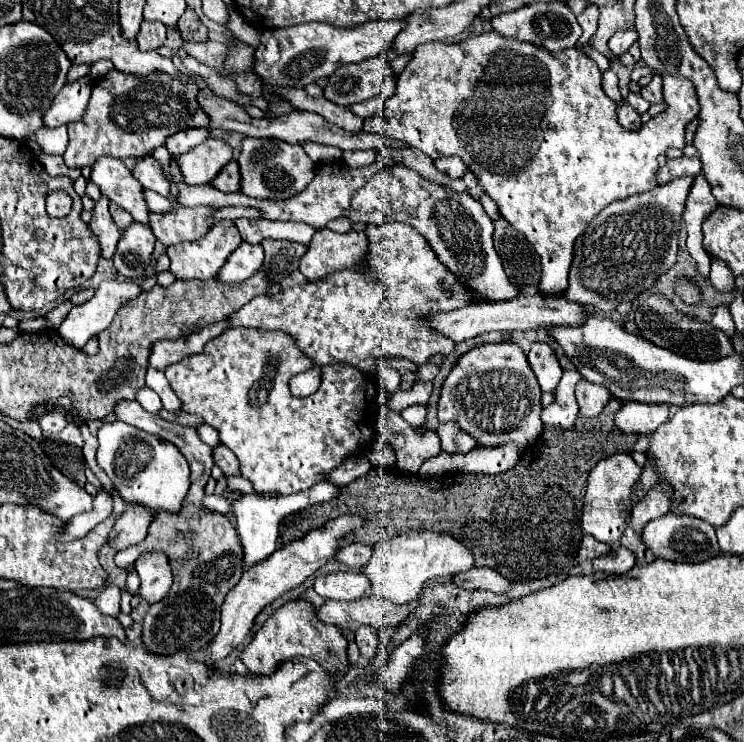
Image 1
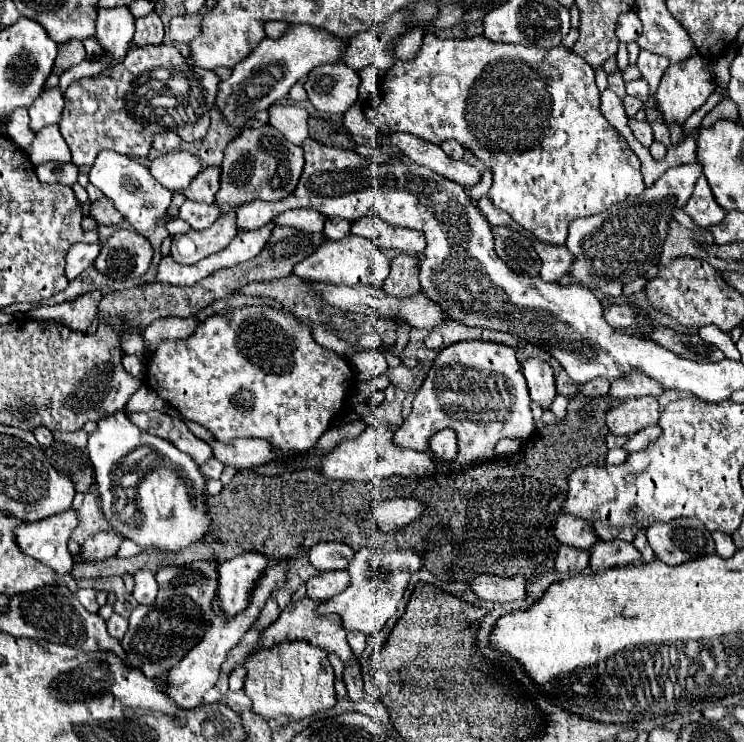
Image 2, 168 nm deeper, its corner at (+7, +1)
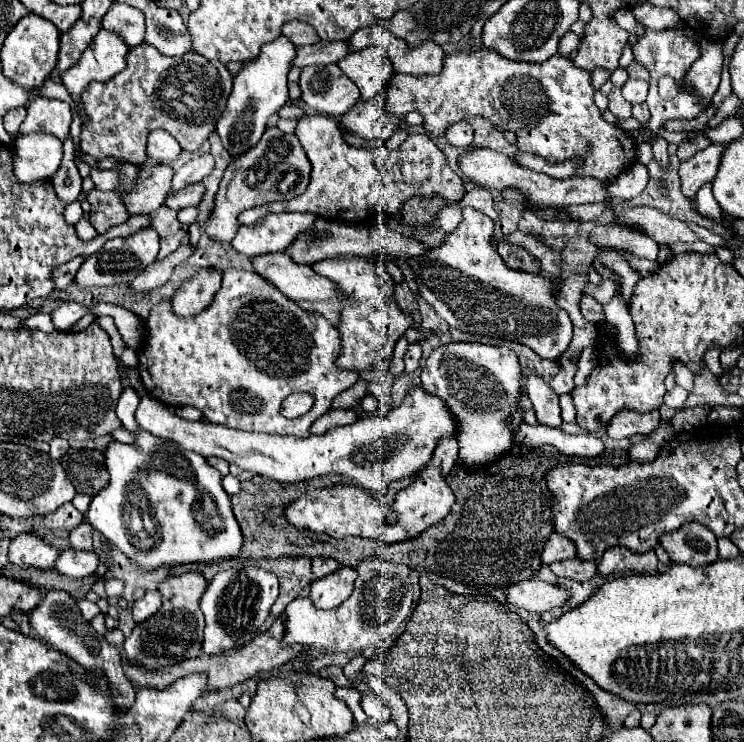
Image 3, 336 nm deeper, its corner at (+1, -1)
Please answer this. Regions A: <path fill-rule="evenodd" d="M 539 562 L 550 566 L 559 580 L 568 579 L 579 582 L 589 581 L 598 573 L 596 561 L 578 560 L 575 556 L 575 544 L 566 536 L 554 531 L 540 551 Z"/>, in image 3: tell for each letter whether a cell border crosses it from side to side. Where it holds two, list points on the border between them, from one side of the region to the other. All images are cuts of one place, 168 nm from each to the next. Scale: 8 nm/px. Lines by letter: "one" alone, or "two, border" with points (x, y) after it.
A: two, border (576, 557), (566, 557), (549, 565)

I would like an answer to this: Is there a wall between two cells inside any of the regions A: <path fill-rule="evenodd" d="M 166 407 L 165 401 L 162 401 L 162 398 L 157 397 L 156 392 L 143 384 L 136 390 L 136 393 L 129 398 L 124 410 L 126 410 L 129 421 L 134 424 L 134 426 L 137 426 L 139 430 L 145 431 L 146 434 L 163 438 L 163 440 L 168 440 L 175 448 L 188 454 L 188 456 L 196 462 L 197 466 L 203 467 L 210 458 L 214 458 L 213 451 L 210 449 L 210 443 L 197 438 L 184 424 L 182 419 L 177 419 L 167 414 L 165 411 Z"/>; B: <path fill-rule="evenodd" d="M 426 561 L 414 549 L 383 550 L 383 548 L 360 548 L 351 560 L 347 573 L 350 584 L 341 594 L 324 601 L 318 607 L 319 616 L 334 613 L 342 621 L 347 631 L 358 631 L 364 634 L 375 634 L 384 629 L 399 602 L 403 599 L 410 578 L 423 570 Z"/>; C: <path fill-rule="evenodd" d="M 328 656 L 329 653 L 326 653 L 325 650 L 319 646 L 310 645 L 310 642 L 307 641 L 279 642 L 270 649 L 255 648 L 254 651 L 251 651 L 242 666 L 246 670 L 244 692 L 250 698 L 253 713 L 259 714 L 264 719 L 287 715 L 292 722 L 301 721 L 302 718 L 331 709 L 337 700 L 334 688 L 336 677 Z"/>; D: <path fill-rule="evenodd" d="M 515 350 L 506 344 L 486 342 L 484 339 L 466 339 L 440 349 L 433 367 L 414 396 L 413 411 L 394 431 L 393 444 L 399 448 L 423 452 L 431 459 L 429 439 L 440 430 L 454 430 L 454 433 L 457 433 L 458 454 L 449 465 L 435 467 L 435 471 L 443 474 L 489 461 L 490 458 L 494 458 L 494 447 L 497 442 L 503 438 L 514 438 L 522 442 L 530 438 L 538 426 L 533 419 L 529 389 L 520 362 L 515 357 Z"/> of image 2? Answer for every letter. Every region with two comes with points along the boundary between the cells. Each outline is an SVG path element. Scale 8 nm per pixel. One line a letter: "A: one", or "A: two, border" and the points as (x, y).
A: two, border (164, 410), (129, 412), (127, 414)
B: one
C: one
D: one

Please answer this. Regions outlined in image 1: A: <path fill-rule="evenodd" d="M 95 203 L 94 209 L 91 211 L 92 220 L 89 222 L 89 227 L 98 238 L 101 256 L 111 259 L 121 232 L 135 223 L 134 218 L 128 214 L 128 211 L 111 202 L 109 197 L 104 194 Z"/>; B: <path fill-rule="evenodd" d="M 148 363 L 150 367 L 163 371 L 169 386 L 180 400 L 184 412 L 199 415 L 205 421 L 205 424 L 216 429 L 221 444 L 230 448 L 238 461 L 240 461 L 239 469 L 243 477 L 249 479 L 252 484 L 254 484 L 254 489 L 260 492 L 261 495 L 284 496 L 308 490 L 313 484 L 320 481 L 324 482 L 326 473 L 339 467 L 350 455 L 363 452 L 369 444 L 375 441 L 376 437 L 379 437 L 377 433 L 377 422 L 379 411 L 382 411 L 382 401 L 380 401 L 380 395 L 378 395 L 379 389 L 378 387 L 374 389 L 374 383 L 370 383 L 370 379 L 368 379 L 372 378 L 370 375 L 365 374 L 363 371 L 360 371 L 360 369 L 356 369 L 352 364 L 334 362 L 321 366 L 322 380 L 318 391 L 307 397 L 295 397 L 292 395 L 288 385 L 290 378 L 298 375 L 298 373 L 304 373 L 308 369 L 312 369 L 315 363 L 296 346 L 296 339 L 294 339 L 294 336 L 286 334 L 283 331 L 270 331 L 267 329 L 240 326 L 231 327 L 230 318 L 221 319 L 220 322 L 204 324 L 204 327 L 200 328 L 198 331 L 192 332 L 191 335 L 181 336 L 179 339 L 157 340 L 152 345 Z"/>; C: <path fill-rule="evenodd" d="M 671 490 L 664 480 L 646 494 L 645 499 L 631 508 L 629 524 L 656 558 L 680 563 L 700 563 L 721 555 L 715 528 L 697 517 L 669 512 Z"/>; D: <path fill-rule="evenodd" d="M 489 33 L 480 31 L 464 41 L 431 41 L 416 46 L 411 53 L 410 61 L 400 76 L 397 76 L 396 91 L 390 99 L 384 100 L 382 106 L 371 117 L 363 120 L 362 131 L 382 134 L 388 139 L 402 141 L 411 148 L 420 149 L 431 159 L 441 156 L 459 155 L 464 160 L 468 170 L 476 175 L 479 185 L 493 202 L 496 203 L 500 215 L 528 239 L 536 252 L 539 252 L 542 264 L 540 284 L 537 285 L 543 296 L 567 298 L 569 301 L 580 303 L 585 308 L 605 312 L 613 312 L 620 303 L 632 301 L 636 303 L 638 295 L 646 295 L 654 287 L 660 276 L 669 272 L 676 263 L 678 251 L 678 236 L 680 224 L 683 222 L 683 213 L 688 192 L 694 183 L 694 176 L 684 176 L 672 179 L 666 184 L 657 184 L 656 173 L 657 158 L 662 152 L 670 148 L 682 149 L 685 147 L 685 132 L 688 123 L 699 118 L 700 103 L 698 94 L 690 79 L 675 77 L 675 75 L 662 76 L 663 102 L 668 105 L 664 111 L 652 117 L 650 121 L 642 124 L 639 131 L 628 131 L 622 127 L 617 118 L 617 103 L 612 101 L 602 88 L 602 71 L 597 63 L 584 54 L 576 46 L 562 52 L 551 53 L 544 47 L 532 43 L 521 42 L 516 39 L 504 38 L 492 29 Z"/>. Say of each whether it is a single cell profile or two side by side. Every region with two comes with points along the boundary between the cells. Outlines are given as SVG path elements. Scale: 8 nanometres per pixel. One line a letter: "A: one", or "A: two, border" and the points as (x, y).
A: two, border (111, 202), (108, 206), (109, 215), (114, 225), (121, 231)
B: two, border (231, 327), (228, 327), (212, 338), (199, 352), (192, 353), (168, 365), (163, 372)
C: two, border (669, 512), (652, 519), (643, 528), (642, 536)
D: two, border (657, 184), (649, 190), (614, 200), (591, 219), (573, 243), (567, 286), (563, 295)

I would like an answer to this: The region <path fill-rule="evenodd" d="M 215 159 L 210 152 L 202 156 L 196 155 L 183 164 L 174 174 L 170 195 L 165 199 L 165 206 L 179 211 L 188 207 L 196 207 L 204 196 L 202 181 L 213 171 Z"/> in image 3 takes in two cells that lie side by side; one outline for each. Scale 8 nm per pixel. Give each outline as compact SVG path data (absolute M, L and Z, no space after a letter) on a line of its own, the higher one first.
M210 152L202 156L196 155L176 171L172 178L170 193L178 192L187 185L202 182L213 171L214 164L215 159Z
M196 182L181 188L178 192L170 193L165 199L165 206L179 211L188 207L196 207L204 196L204 184Z

